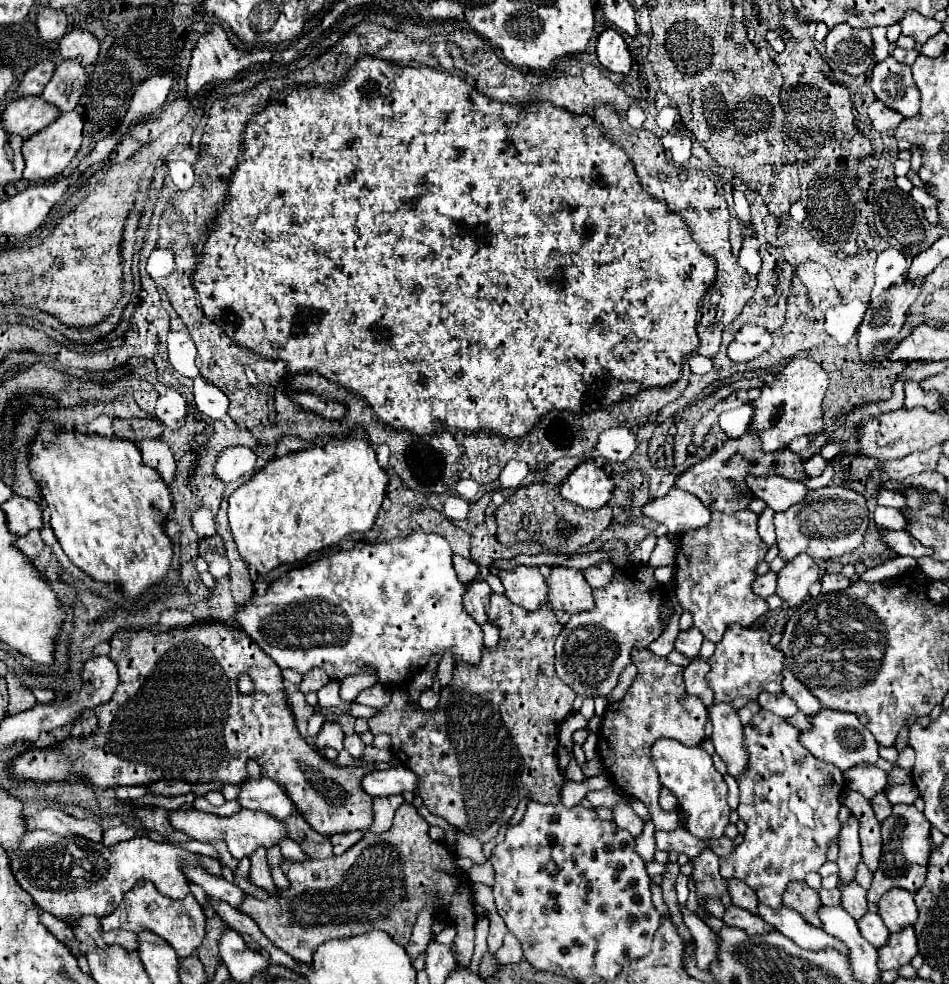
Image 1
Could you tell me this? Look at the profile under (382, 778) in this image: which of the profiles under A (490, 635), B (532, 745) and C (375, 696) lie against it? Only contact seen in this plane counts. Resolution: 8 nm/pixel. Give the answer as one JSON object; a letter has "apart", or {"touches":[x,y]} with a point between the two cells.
{"A":"apart","B":{"touches":[414,774]},"C":"apart"}

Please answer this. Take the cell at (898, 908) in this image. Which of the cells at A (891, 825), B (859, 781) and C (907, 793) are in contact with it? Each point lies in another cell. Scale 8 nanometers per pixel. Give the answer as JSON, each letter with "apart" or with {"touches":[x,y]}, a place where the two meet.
{"A":{"touches":[893,888]},"B":"apart","C":"apart"}

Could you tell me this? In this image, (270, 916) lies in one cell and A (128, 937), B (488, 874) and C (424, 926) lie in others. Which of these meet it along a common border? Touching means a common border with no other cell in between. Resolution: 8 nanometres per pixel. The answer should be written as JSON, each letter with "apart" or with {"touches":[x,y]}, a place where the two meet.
{"A":"apart","B":{"touches":[469,878]},"C":{"touches":[414,925]}}

